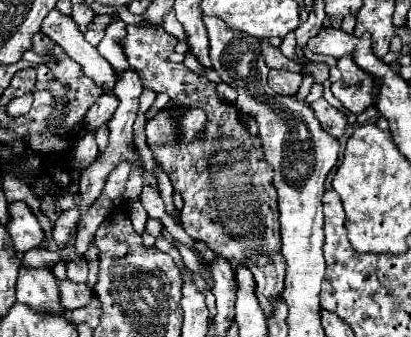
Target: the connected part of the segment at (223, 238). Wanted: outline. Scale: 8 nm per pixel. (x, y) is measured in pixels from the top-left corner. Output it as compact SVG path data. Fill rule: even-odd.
M129 25L127 35L123 39L125 57L127 57L129 65L135 71L139 71L143 87L153 89L155 93L165 91L171 97L171 101L177 103L177 105L185 105L185 107L201 105L201 109L205 109L205 113L207 113L205 141L203 143L193 143L189 147L181 147L181 151L179 151L179 147L177 147L179 131L177 131L177 125L175 125L175 117L179 113L175 113L173 117L169 113L161 113L161 115L157 113L147 123L147 145L151 147L155 161L161 163L161 167L169 175L169 179L173 183L173 191L179 193L185 201L183 209L179 211L181 227L193 239L207 243L209 249L213 249L221 257L229 259L233 269L237 267L237 263L245 263L247 267L251 267L253 275L255 275L255 283L257 283L259 305L269 315L269 299L273 299L273 295L277 291L281 291L283 279L285 279L285 259L281 255L281 241L279 241L277 193L273 191L273 183L271 183L273 169L269 167L269 163L261 155L261 145L257 143L257 137L251 137L245 131L245 127L241 123L241 117L239 117L239 111L233 105L223 103L217 97L215 83L211 83L209 79L193 73L191 69L187 69L181 63L169 63L167 61L167 57L174 52L175 45L177 45L177 39L173 35L169 35L161 27L149 27L149 25ZM213 151L221 151L221 163L209 163L209 155L213 155Z

